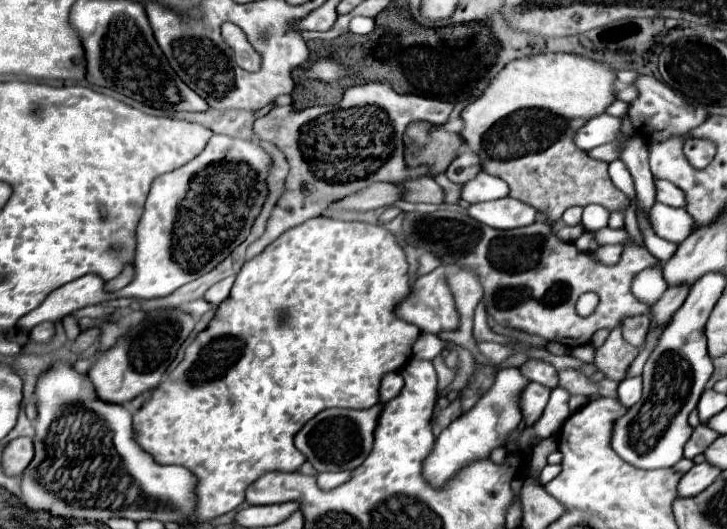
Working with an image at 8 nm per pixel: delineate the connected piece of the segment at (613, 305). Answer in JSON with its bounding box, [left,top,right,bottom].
[403,210,661,348]

